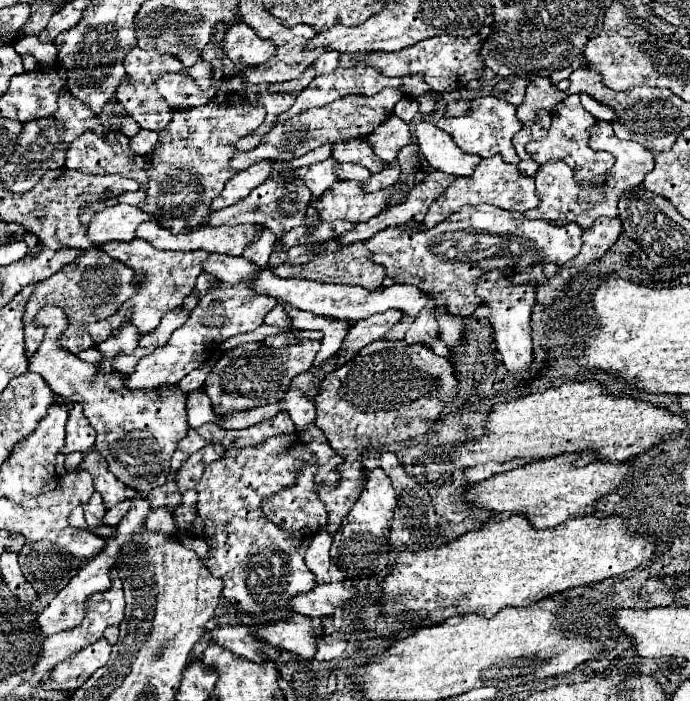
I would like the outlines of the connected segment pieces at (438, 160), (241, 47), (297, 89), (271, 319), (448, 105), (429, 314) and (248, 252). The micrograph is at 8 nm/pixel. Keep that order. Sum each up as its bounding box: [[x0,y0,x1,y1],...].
[[414,120,482,178],[202,24,274,70],[270,68,314,96],[266,306,290,330],[444,100,470,116],[404,304,438,344],[244,228,276,268]]

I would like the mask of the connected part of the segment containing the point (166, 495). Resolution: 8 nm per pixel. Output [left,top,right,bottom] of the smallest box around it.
[148,482,180,510]

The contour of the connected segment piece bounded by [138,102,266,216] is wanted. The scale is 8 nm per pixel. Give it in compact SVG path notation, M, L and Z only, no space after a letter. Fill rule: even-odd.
M210 102L176 110L174 120L160 132L156 148L146 156L148 190L146 200L138 206L144 212L160 216L162 208L170 208L172 214L176 214L180 212L180 204L190 204L190 200L212 200L218 196L224 184L238 172L230 166L236 142L252 134L264 118L266 110L254 108L248 102Z

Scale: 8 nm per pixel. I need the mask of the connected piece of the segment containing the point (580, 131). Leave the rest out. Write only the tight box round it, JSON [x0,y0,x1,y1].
[526,96,614,186]

